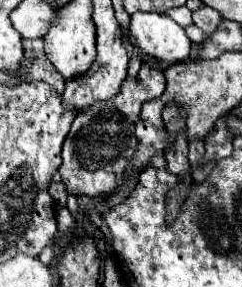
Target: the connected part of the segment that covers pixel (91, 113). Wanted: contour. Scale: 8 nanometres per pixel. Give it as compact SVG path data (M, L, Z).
M142 65L136 77L126 77L122 81L120 93L112 101L96 103L94 107L76 115L72 129L62 145L62 165L58 169L70 195L98 197L116 189L126 163L136 151L138 141L134 139L134 123L140 117L140 109L146 101L160 97L160 93L164 93L164 85L166 79L162 71L152 69L150 65Z

